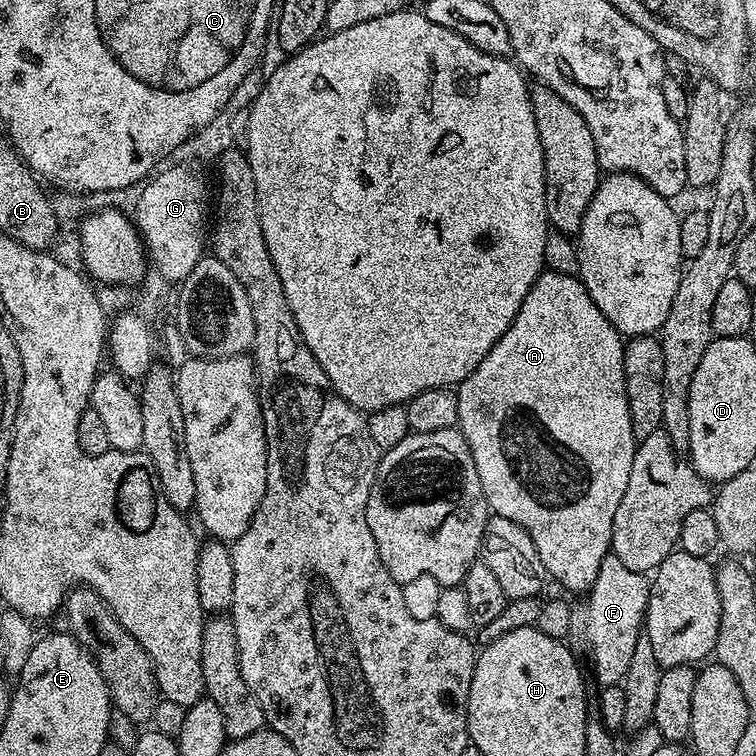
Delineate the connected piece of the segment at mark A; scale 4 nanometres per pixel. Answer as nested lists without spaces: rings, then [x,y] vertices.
[[[545,270],[536,279],[534,286],[530,286],[530,294],[526,294],[526,298],[514,318],[514,322],[506,330],[506,334],[502,334],[502,338],[494,344],[490,350],[490,354],[486,354],[486,358],[482,358],[482,362],[478,362],[476,369],[456,388],[456,397],[458,398],[458,427],[470,446],[470,454],[474,458],[474,466],[478,470],[478,482],[482,482],[482,494],[486,498],[489,509],[497,516],[510,518],[510,522],[522,526],[522,530],[526,530],[526,534],[530,534],[530,542],[534,542],[534,546],[538,549],[538,558],[542,558],[542,566],[546,566],[549,577],[553,581],[557,580],[568,592],[581,592],[581,594],[584,594],[594,586],[599,567],[602,566],[603,560],[610,554],[614,514],[618,514],[618,502],[622,502],[622,494],[626,494],[626,482],[630,482],[630,466],[634,466],[634,454],[636,453],[638,441],[634,430],[630,426],[630,410],[628,409],[626,386],[624,385],[624,345],[625,341],[622,339],[620,331],[608,321],[606,314],[602,314],[602,310],[598,310],[598,306],[594,306],[594,298],[590,298],[590,294],[586,290],[584,283],[580,281],[579,276],[567,276],[561,272],[549,272]]]

